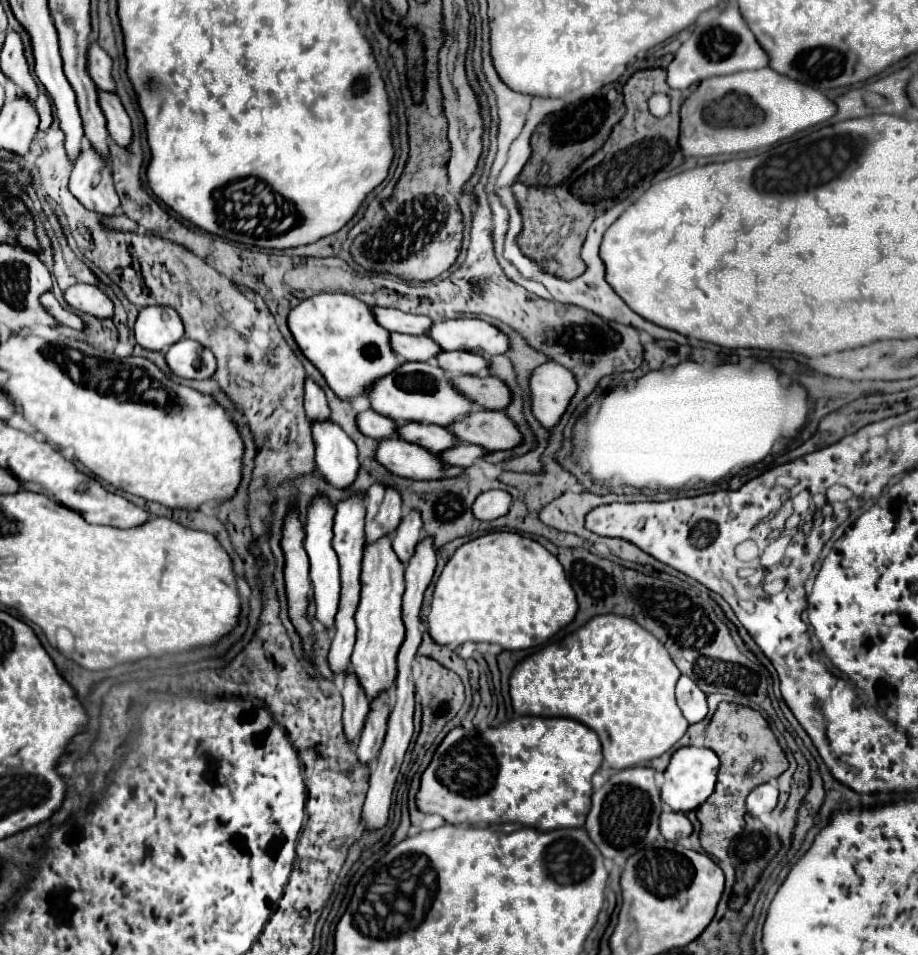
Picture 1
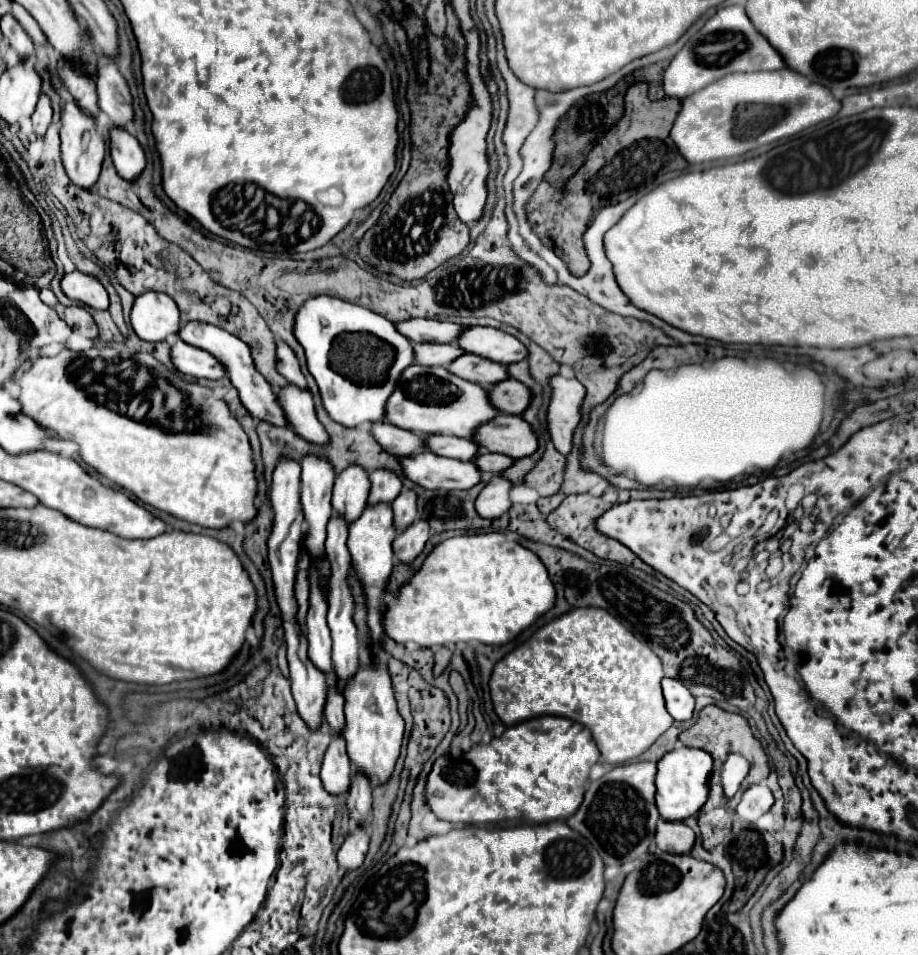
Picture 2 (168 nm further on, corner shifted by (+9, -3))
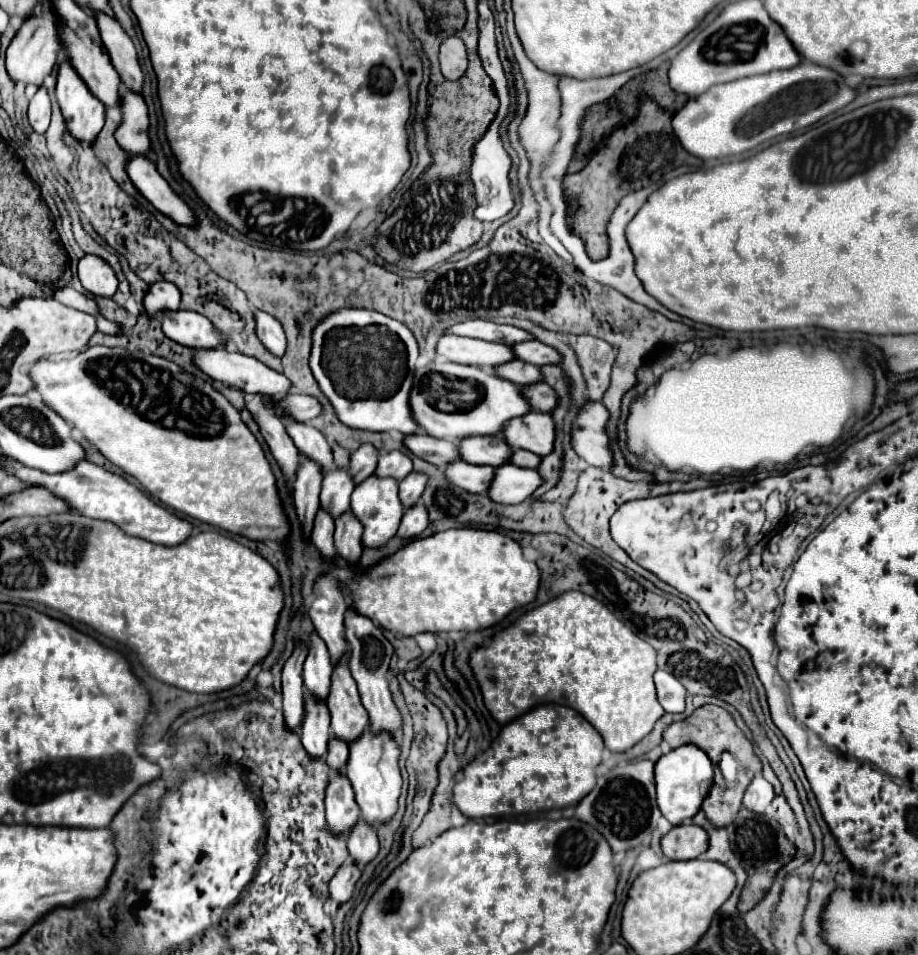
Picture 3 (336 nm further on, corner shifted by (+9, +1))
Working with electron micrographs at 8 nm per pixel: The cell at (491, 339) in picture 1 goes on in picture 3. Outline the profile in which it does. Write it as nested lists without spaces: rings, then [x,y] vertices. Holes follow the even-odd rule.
[[[527,341],[525,345],[513,345],[513,351],[517,353],[519,359],[529,361],[537,367],[543,365],[559,365],[563,361],[561,353],[555,351],[553,347],[541,343],[541,341]]]

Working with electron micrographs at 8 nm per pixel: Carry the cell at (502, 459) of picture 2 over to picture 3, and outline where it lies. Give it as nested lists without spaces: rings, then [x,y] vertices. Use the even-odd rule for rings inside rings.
[[[515,449],[513,451],[513,463],[519,467],[537,467],[541,463],[541,457],[531,453],[531,451],[525,451],[525,449]]]

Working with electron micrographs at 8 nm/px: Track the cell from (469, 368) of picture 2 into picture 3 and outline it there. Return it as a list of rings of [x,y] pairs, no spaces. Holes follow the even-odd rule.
[[[521,359],[517,361],[511,361],[509,365],[503,365],[501,369],[495,369],[495,373],[499,377],[505,377],[521,387],[529,387],[529,385],[535,385],[535,383],[541,383],[545,381],[543,379],[543,373],[537,365],[531,365],[531,363],[525,363]]]

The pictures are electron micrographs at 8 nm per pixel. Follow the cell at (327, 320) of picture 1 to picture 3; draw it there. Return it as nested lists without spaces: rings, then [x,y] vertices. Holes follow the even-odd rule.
[[[341,309],[315,327],[309,365],[345,425],[415,435],[421,427],[411,411],[409,389],[413,387],[417,355],[413,333],[399,321],[369,309]]]

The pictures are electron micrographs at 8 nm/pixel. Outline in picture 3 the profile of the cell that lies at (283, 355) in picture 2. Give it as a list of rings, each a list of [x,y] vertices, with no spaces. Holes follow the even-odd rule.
[[[253,309],[253,317],[255,317],[255,333],[261,339],[261,343],[277,357],[283,357],[287,341],[285,341],[281,323],[275,317],[271,317],[269,313],[259,311],[259,309]]]

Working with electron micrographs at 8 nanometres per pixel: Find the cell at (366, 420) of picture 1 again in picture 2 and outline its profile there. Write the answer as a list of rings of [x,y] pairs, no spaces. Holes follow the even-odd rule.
[[[377,421],[371,425],[371,435],[375,441],[391,455],[395,457],[407,457],[415,451],[423,449],[423,439],[415,433],[409,433],[405,429],[399,429],[387,421]]]

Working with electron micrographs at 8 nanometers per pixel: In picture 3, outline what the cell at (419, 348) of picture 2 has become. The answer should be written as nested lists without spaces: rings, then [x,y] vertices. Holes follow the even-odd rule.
[[[459,335],[441,337],[437,345],[437,353],[447,361],[461,365],[475,365],[487,371],[493,371],[495,367],[515,359],[513,349],[505,343],[489,343],[489,341],[469,339]]]

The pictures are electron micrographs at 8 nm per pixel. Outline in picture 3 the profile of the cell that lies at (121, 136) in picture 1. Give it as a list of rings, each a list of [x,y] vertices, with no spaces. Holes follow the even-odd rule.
[[[129,157],[127,173],[139,193],[151,201],[151,205],[173,219],[179,225],[197,227],[199,217],[193,207],[189,207],[173,189],[171,185],[157,173],[155,163],[147,157]]]

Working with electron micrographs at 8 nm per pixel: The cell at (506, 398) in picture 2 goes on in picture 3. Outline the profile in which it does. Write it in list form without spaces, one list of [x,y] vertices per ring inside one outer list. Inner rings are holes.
[[[547,383],[523,389],[523,393],[525,393],[525,397],[529,397],[529,403],[533,405],[533,411],[551,413],[557,407],[557,395],[551,389],[551,385],[547,385]]]

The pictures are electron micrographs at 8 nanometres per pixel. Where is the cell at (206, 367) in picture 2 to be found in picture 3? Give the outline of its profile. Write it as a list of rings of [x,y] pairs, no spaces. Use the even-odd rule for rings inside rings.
[[[225,349],[201,351],[195,357],[195,363],[209,377],[213,377],[213,379],[217,379],[217,381],[221,381],[221,383],[225,383],[229,387],[237,387],[237,389],[241,389],[245,393],[265,393],[265,395],[271,395],[271,397],[285,397],[289,387],[291,387],[291,381],[285,375],[269,369],[261,361],[257,361],[253,357],[247,357],[247,355],[241,355],[241,353],[229,353]]]

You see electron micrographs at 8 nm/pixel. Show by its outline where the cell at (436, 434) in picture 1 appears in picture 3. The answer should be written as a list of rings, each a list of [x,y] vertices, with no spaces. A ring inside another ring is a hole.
[[[503,435],[493,437],[467,437],[459,443],[461,459],[473,465],[491,465],[501,467],[511,459],[511,447]]]

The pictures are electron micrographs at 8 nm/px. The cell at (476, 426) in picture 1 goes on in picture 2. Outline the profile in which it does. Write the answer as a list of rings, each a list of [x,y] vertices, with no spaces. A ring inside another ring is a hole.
[[[497,413],[473,433],[473,441],[491,453],[503,453],[511,459],[527,457],[537,449],[537,437],[517,415]]]

